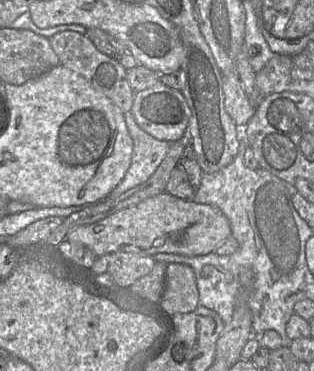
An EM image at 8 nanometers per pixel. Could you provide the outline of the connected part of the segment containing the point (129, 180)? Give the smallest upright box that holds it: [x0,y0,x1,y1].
[106,111,171,198]

